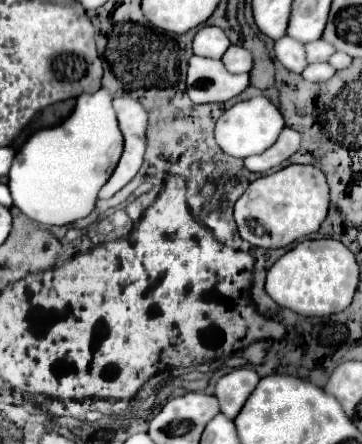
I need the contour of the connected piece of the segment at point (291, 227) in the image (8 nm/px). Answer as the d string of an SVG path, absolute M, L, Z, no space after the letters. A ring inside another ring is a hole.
M291 164L249 184L235 204L235 222L243 240L261 248L285 248L319 230L329 210L329 186L317 166Z

